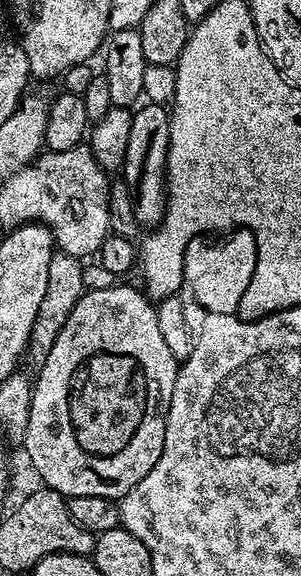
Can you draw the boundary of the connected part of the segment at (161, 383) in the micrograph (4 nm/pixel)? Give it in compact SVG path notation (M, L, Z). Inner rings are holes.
M109 285L106 289L90 288L82 293L70 317L59 331L55 343L52 343L46 361L36 370L31 415L27 423L23 448L31 455L31 460L44 481L44 488L54 489L66 499L79 495L120 499L131 491L131 487L135 487L135 483L139 483L139 479L143 479L143 475L147 475L147 471L151 471L151 467L155 467L155 463L159 463L165 438L165 416L171 403L171 391L175 387L179 363L171 355L171 347L167 347L167 342L163 340L163 334L159 331L154 302L140 288L137 289L132 289L129 285Z

